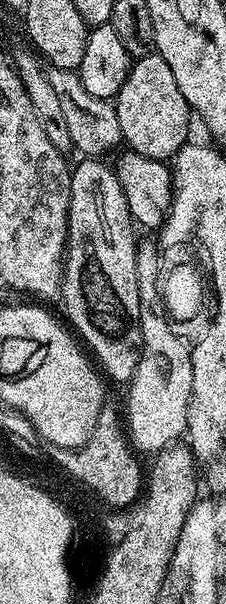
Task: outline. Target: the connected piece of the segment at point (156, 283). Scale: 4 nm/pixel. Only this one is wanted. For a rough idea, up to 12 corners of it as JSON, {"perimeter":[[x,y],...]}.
{"perimeter":[[136,245],[140,361],[124,410],[133,449],[188,427],[192,349],[168,323],[162,252]]}

